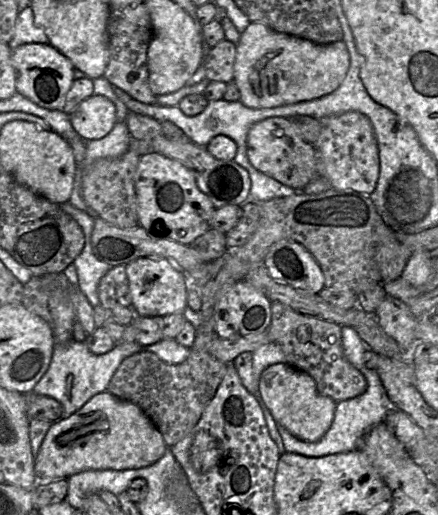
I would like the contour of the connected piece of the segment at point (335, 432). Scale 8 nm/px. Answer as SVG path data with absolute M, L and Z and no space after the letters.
M364 368L360 372L364 375L367 381L365 392L355 398L336 402L333 422L320 440L316 442L300 440L293 436L282 425L276 423L287 453L306 457L322 457L359 450L364 436L372 427L384 422L385 417L392 406L376 370Z

